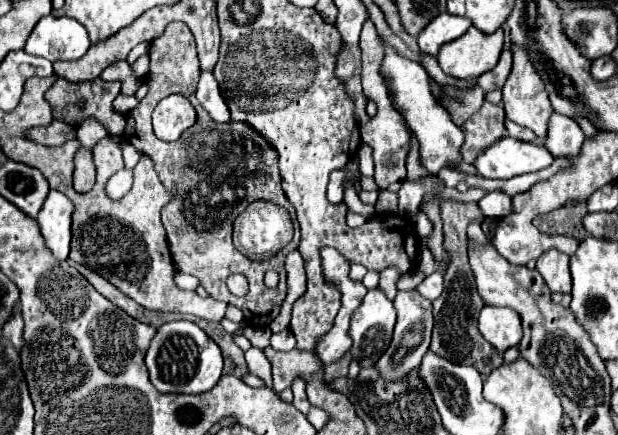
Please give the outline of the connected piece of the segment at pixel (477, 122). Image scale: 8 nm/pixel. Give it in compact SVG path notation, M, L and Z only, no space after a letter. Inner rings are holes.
M485 102L481 106L481 110L465 122L465 128L461 128L461 132L465 136L465 142L461 146L463 162L471 164L475 160L477 152L481 152L485 148L485 144L489 146L491 142L505 136L503 122L505 122L503 106Z

